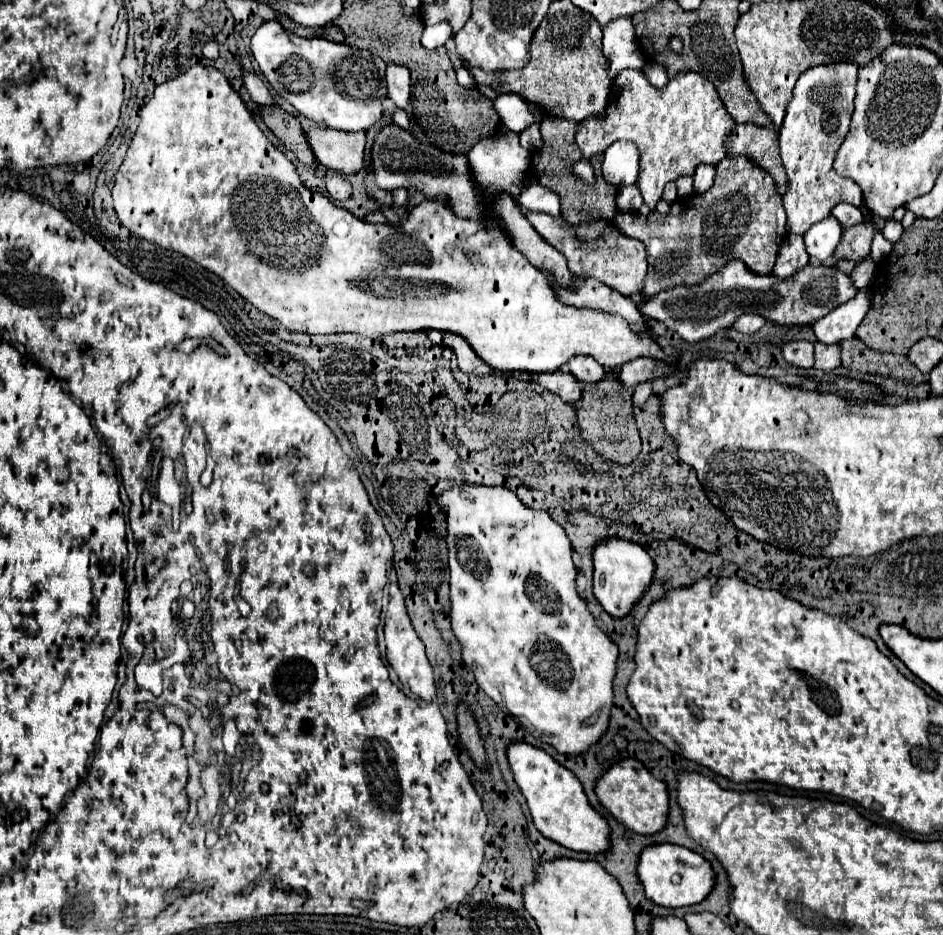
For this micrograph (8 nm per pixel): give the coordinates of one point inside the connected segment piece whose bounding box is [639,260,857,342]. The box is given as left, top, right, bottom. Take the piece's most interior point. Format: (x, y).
(693, 312)

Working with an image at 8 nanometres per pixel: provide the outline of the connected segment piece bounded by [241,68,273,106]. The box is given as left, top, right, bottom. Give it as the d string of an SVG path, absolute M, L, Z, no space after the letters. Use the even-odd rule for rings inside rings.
M241 68L241 72L243 72L243 86L245 86L247 92L251 94L253 102L255 102L255 104L261 104L261 106L273 104L273 98L271 98L271 94L269 94L267 86L263 84L263 80L261 80L255 72L251 72L251 70Z

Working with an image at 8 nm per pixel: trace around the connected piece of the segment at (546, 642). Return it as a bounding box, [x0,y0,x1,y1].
[437,484,619,756]

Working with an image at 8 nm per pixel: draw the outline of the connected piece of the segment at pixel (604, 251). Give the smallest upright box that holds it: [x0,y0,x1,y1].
[525,212,647,296]

